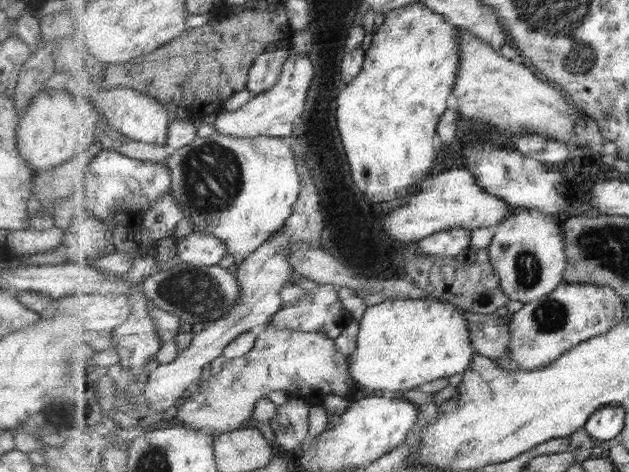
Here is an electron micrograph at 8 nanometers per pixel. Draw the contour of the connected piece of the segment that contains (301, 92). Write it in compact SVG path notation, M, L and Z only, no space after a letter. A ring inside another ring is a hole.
M293 52L293 55L290 55L284 63L280 79L272 89L252 96L244 106L235 111L224 109L217 115L214 123L216 132L237 139L280 137L292 140L297 121L304 113L314 75L316 75L316 70L311 59Z

